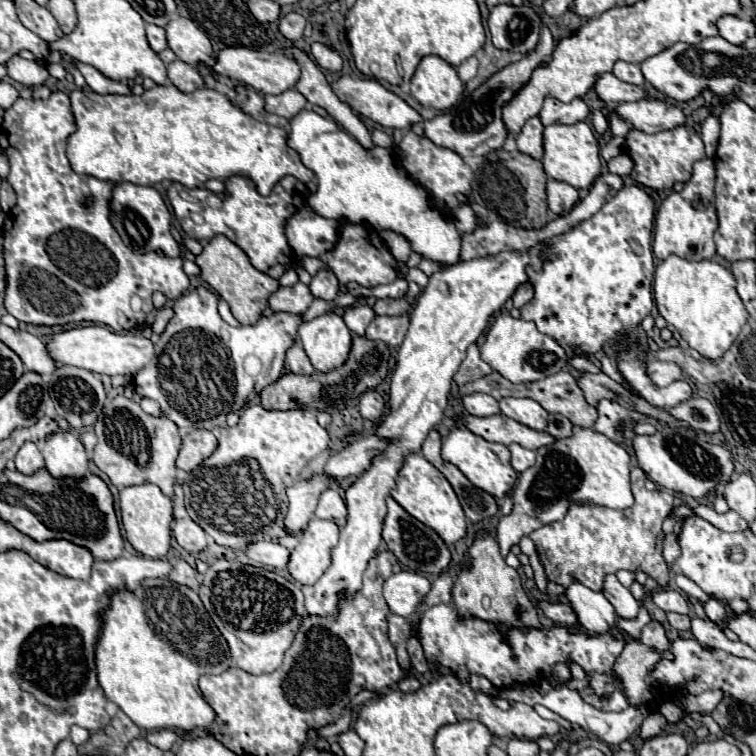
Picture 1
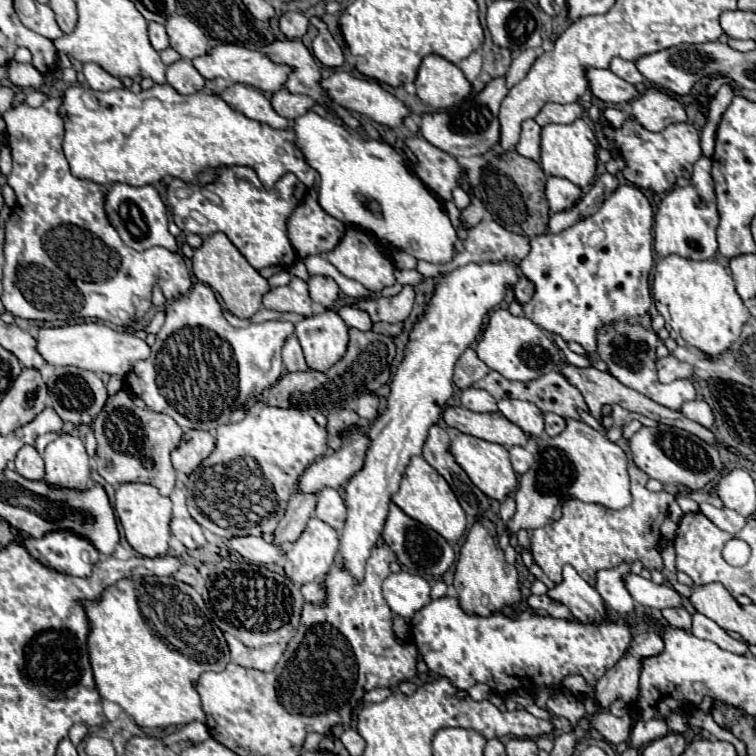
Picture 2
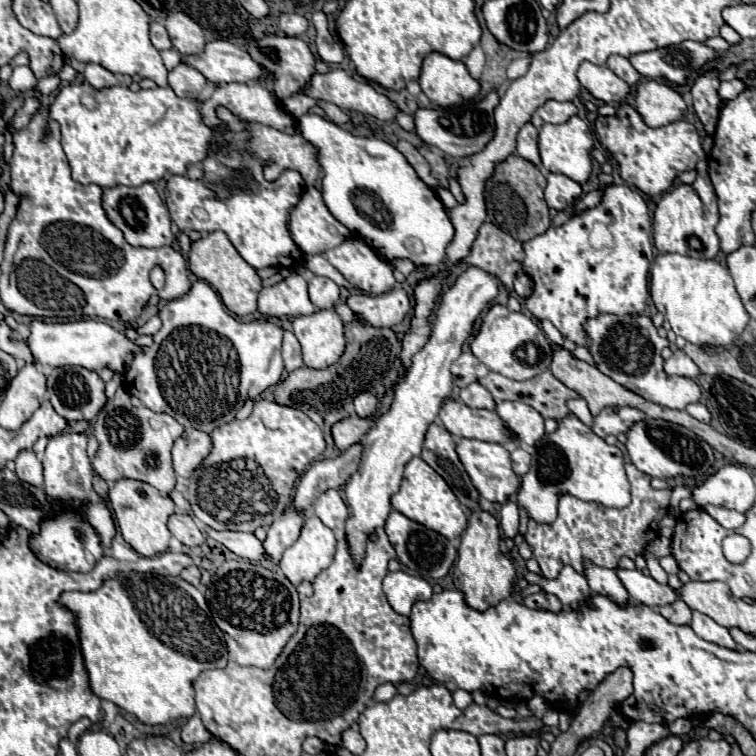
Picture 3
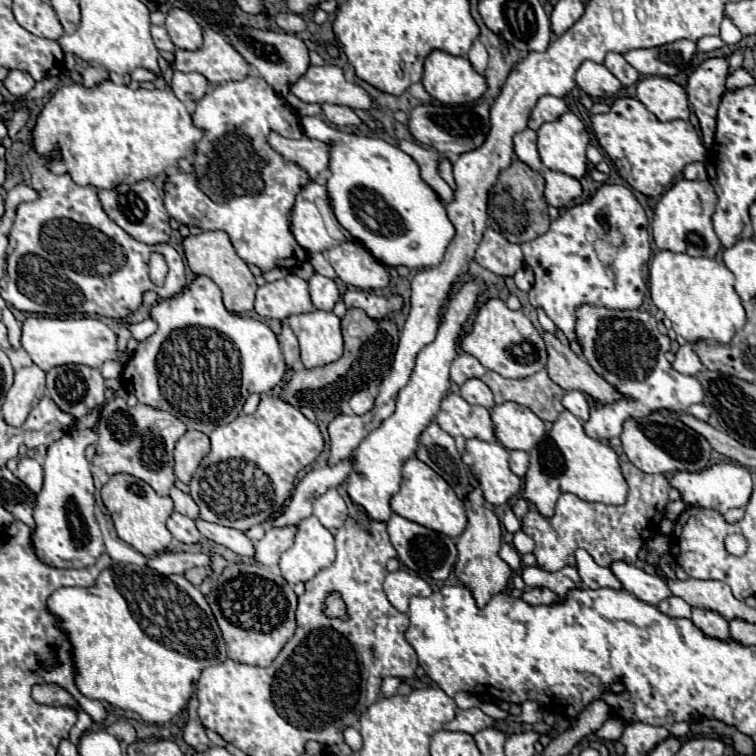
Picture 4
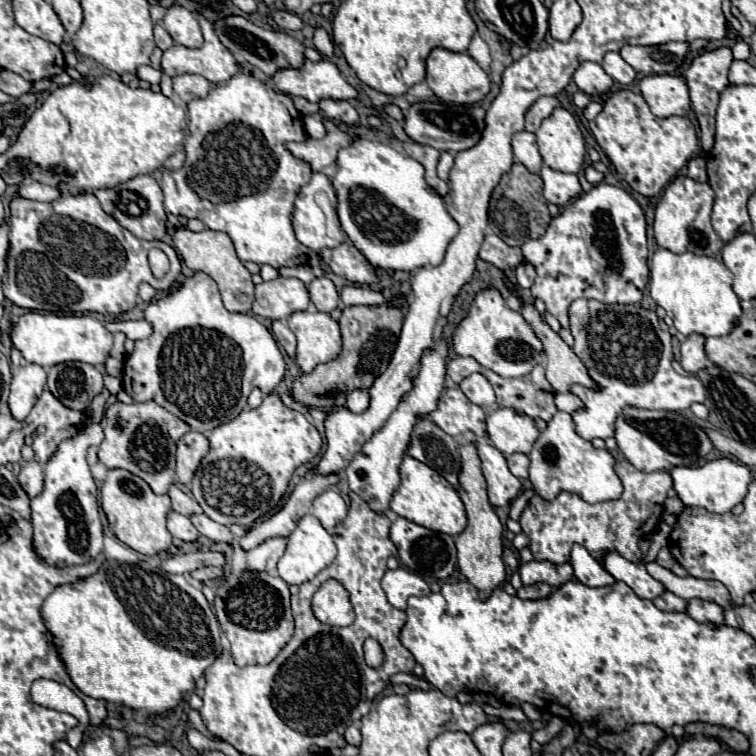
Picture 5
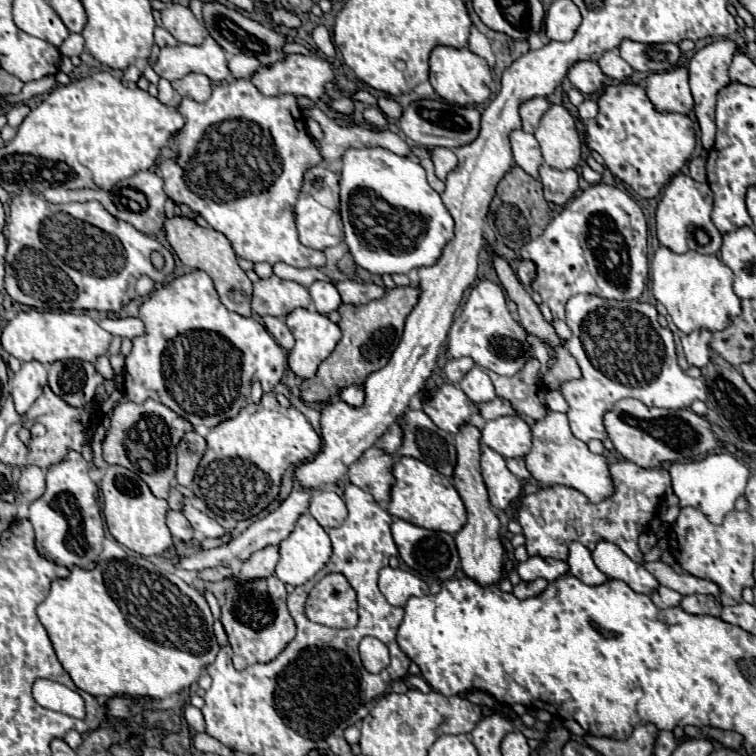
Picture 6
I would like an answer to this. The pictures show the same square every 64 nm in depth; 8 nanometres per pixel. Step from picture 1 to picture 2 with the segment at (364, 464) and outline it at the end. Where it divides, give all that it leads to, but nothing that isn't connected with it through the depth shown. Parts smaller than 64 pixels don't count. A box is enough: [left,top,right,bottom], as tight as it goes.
[298,434,368,494]

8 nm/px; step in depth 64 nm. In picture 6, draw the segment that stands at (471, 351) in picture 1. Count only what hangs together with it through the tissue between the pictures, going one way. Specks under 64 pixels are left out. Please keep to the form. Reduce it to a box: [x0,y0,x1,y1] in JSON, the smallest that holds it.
[444,358,474,384]

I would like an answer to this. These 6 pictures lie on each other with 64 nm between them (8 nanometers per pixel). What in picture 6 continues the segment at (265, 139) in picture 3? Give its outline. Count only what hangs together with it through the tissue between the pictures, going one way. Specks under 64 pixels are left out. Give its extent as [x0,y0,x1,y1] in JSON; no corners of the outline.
[302,108,414,162]

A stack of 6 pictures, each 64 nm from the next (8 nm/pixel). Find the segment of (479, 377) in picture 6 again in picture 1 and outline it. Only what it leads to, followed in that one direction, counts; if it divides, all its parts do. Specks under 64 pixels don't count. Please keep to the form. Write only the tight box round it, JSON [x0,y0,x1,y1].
[462,392,500,416]

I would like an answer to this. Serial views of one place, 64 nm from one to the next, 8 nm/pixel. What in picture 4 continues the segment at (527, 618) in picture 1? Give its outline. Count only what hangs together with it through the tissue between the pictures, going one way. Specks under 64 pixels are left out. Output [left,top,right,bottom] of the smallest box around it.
[456,478,510,608]

